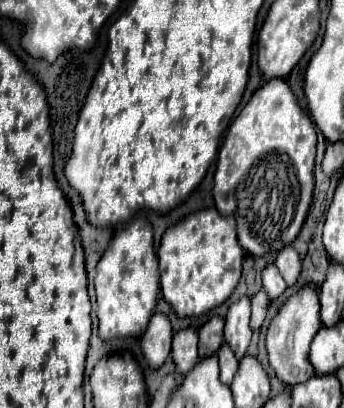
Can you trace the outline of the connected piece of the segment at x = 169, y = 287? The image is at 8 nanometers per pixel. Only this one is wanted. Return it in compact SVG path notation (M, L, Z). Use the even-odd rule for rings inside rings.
M205 208L181 218L167 228L157 248L163 298L181 318L199 316L223 304L239 282L243 256L245 250L237 242L233 216L223 216L215 208Z

